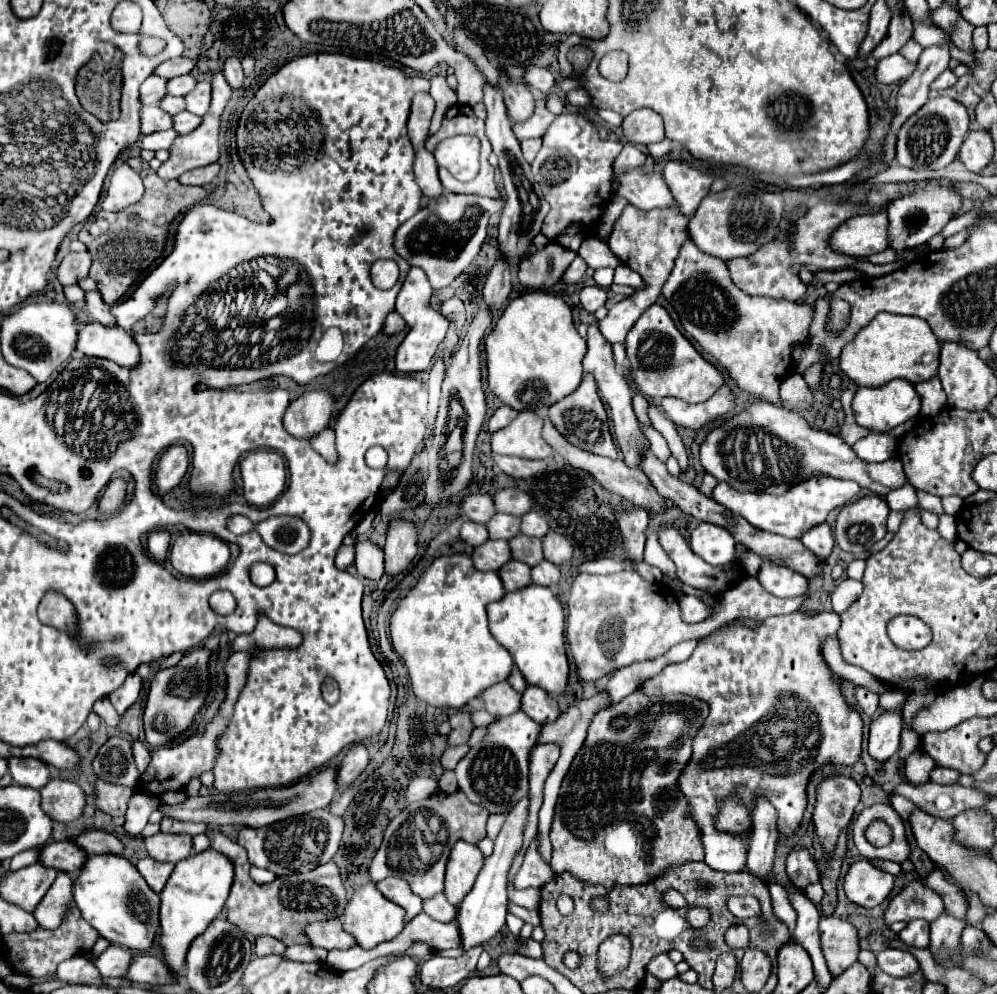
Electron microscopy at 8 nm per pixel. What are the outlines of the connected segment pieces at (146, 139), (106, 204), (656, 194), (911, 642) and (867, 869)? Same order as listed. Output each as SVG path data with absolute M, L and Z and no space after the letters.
M175 130L153 132L153 134L147 134L147 136L141 136L139 148L141 150L161 150L161 148L167 150L175 138L177 138L177 132Z
M121 164L109 180L109 188L105 192L105 198L101 202L103 210L123 210L131 204L135 204L143 196L143 180L141 176L129 166Z
M643 168L617 174L615 176L615 194L623 196L629 204L637 206L639 210L653 210L653 208L671 208L673 196L661 178L661 172L653 172L647 176Z
M895 616L887 624L889 638L899 648L921 648L931 642L931 630L917 616Z
M853 862L847 870L843 890L851 902L875 908L889 898L893 890L893 876L875 870L869 862Z

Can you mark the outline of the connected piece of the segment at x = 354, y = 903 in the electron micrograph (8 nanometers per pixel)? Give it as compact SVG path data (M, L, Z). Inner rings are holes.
M367 882L363 884L355 894L353 898L347 902L345 906L345 920L343 920L343 926L345 930L357 940L357 944L365 950L369 948L375 948L379 942L385 942L385 940L393 940L405 926L403 918L405 918L405 910L401 910L401 906L389 902L383 898L383 894L379 894L375 882Z

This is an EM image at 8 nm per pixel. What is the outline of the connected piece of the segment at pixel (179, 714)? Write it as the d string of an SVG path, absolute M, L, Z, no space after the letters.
M193 648L191 652L187 652L181 658L181 662L177 666L159 670L153 676L151 688L147 694L145 716L143 716L145 738L151 746L161 746L161 744L173 740L177 734L187 730L187 726L193 722L197 710L205 702L205 694L207 694L207 686L209 686L209 682L207 682L209 654L211 652L205 648Z

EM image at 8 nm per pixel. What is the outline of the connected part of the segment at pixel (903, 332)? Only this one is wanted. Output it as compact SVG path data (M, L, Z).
M881 312L843 346L839 354L839 368L857 386L883 386L895 378L917 384L937 374L939 348L941 344L925 320Z

